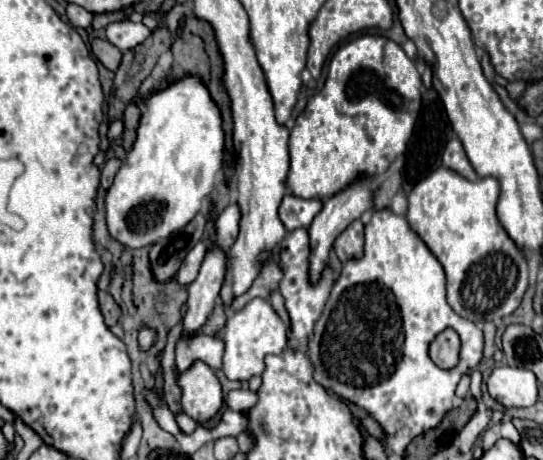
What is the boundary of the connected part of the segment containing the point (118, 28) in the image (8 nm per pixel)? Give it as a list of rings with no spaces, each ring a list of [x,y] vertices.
[[[119,21],[107,25],[107,41],[113,43],[121,53],[127,49],[137,47],[141,41],[149,37],[149,29],[143,23],[131,23],[131,21]]]

